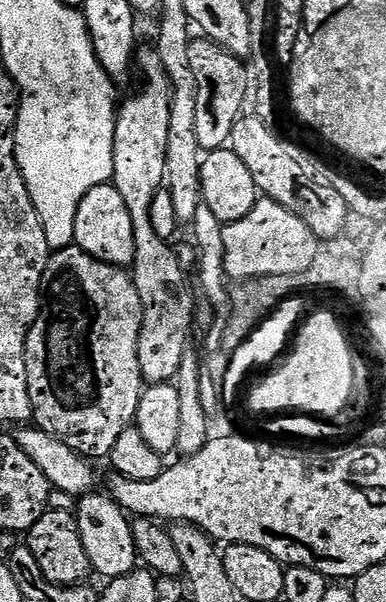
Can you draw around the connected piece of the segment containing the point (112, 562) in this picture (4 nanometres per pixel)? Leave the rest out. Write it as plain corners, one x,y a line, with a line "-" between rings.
93,490
86,496
79,497
75,501
74,515
78,522
78,532
82,534
82,546
86,549
86,556
90,558
90,566
93,573
98,577
104,576
105,581
114,578
122,578
122,574
130,574
138,566
138,557
136,555
136,539
132,533
133,521
127,512
112,499
111,495
103,491

